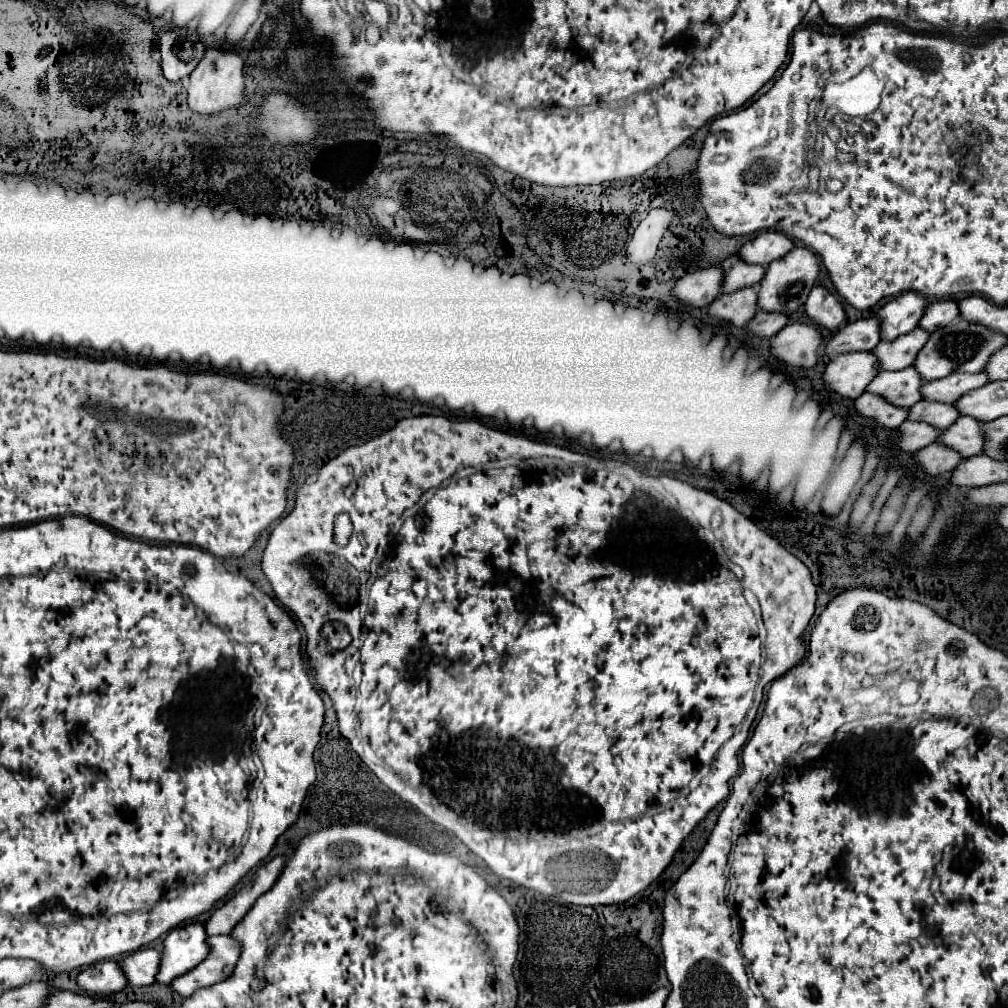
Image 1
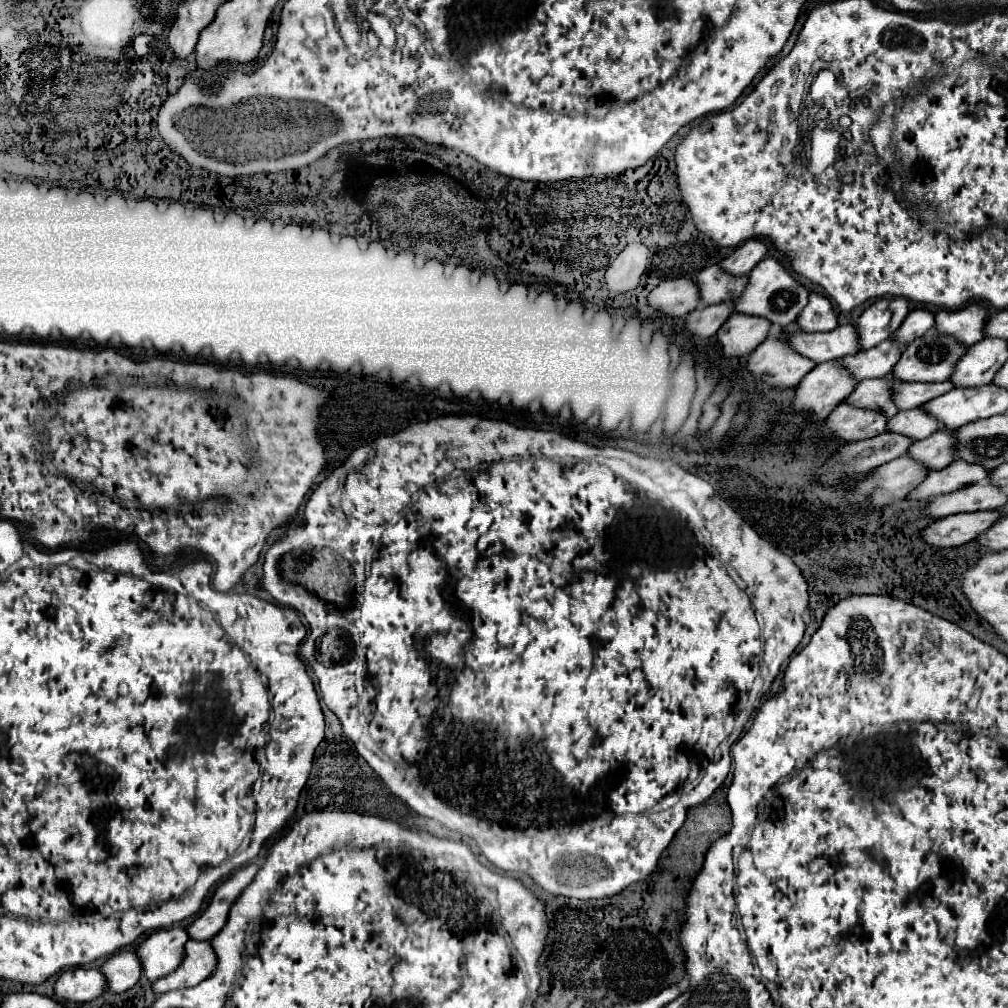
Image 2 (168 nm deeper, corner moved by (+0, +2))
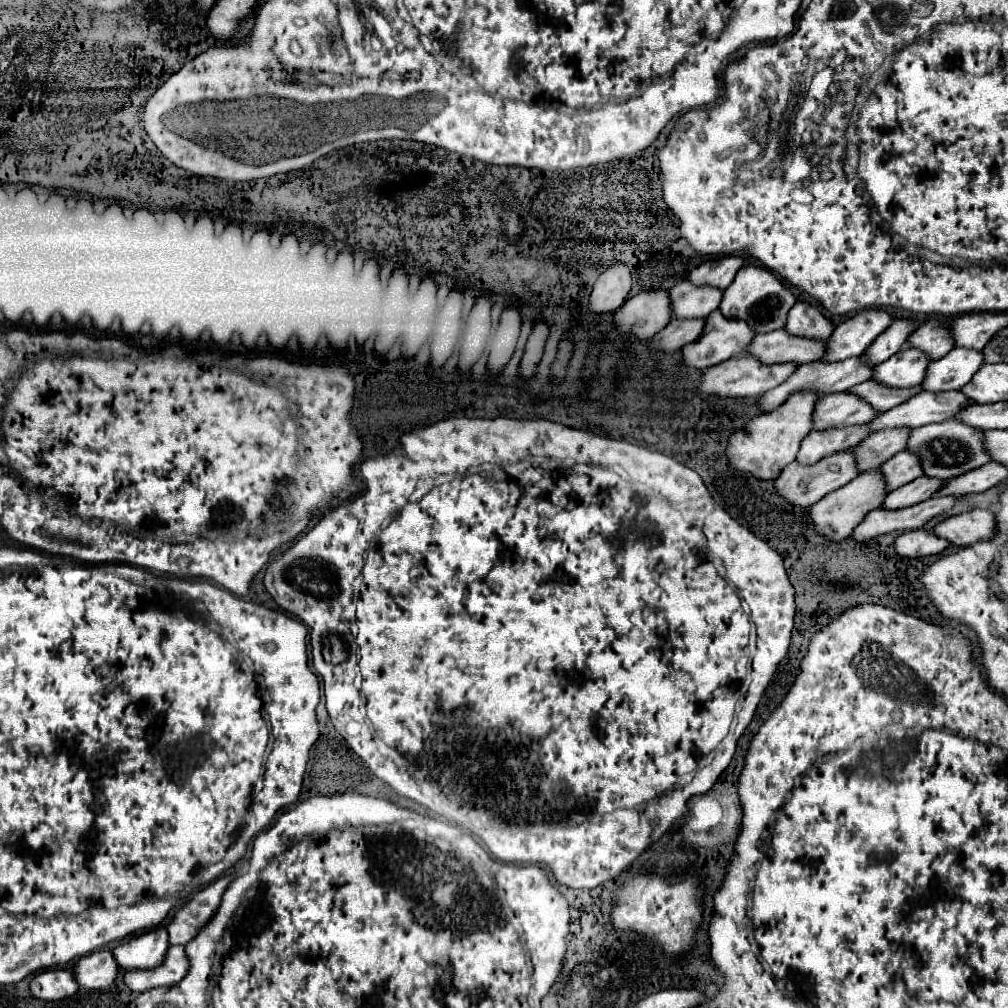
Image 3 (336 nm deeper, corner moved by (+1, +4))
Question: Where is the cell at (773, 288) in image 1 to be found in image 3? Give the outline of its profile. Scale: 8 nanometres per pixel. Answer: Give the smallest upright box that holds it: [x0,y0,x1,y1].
[720,265,796,333]

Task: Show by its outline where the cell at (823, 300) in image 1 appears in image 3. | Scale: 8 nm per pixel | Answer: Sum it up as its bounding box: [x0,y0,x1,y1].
[786,301,834,339]

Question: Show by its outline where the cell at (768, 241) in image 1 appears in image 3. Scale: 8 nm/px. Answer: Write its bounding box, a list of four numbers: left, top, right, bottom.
[688,255,744,289]

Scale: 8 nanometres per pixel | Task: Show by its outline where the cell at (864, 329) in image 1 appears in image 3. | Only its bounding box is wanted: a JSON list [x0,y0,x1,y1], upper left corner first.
[748,329,828,363]

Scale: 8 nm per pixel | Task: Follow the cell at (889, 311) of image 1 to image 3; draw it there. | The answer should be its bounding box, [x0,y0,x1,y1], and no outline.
[824,309,892,361]

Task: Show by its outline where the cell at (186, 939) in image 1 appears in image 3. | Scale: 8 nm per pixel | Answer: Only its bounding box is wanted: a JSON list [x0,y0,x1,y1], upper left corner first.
[112,927,168,969]

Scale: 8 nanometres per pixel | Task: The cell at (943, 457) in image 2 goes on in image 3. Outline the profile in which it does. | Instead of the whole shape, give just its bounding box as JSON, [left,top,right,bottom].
[880,449,924,491]

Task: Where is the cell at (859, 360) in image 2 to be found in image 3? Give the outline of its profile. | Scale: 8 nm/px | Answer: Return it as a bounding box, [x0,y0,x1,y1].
[760,355,874,411]

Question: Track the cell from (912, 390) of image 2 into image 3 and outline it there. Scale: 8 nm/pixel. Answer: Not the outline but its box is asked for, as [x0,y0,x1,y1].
[850,379,924,413]

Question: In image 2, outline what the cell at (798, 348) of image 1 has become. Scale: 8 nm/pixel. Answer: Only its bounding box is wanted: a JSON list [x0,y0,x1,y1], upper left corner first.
[747,335,813,389]

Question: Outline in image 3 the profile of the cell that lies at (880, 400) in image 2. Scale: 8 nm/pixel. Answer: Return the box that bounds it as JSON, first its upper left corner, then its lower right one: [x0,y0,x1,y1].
[814,391,878,429]

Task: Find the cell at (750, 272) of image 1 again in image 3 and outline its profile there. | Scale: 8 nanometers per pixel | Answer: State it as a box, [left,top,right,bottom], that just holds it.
[670,279,724,319]

